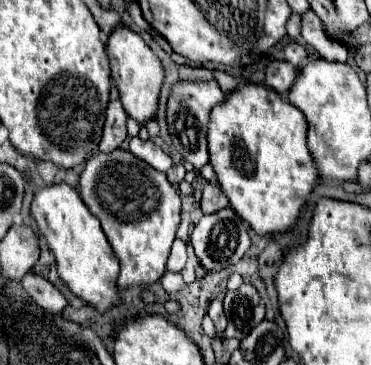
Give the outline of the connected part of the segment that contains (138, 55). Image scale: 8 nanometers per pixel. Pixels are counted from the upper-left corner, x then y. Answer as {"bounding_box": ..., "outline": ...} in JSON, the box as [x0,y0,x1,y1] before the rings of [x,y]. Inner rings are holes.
{"bounding_box":[108,26,164,124],"outline":[[[120,26],[112,36],[108,36],[108,58],[110,58],[110,68],[112,68],[112,80],[118,88],[120,102],[124,104],[124,110],[128,116],[132,116],[136,122],[144,124],[148,118],[154,118],[156,108],[158,108],[158,94],[160,86],[164,80],[164,68],[158,60],[158,56],[148,48],[148,44],[130,28]]]}

